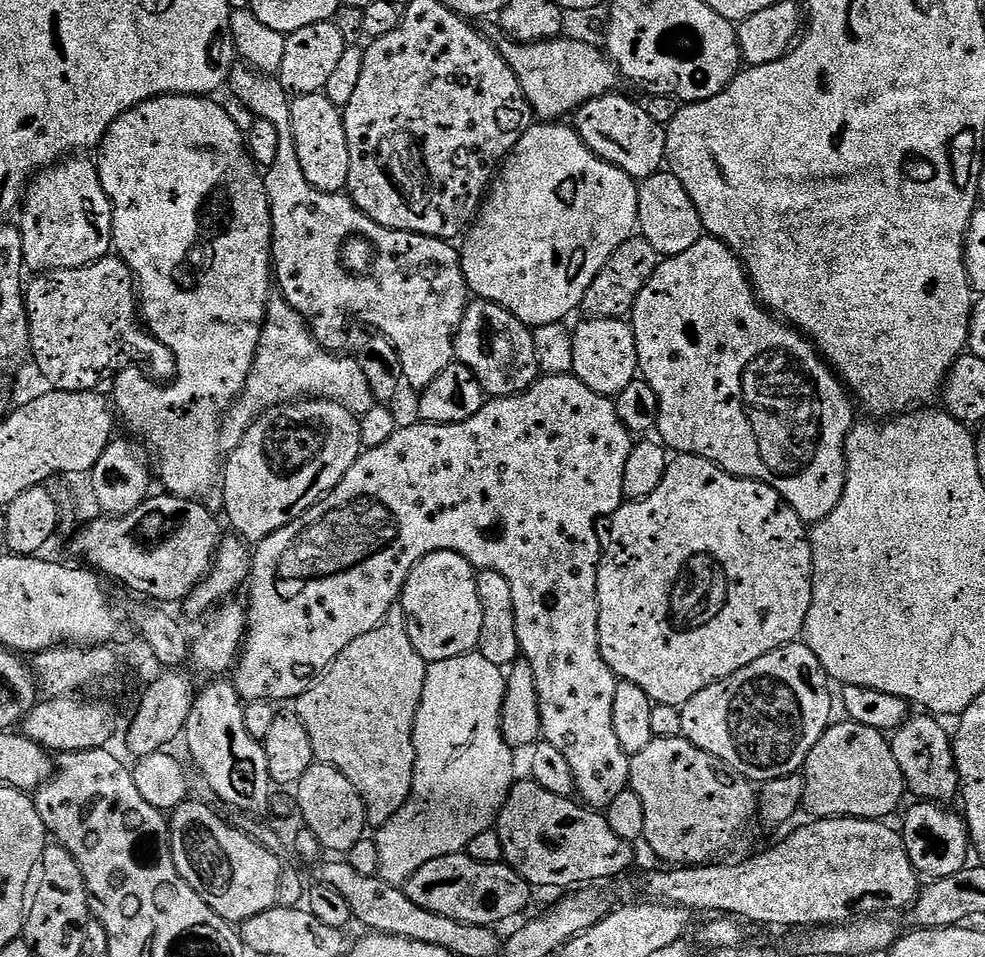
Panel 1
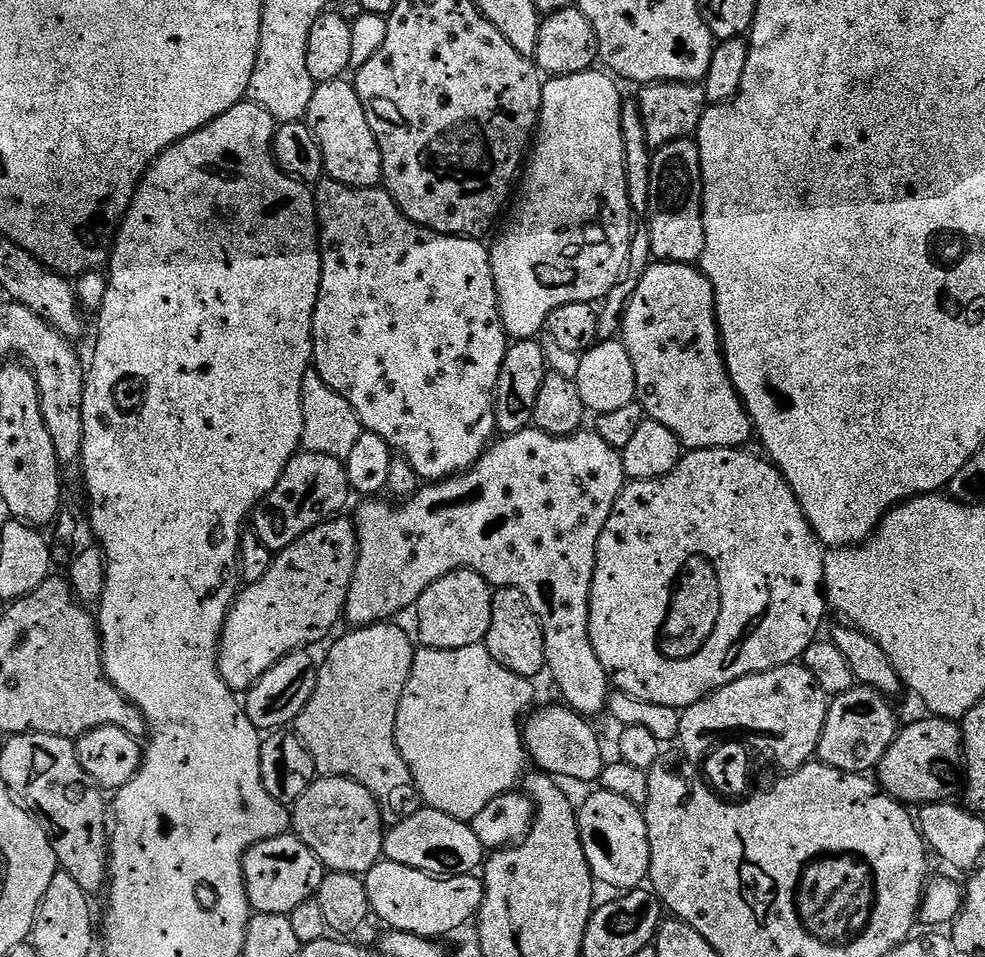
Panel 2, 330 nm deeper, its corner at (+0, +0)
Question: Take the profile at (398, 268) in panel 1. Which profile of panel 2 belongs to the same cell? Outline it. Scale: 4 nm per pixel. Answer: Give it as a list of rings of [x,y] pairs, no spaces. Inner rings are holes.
[[[331,178],[321,179],[320,183],[315,185],[314,199],[316,201],[316,219],[320,230],[320,289],[318,290],[318,302],[314,306],[314,314],[312,315],[312,364],[314,371],[322,378],[322,382],[326,382],[326,386],[330,386],[330,390],[334,390],[338,394],[342,394],[342,398],[346,398],[346,402],[350,402],[350,406],[354,406],[354,414],[358,414],[360,426],[363,431],[378,434],[378,438],[383,440],[392,447],[393,453],[399,454],[408,460],[410,466],[417,472],[419,479],[424,482],[435,482],[438,480],[446,480],[449,476],[455,476],[462,472],[467,472],[472,465],[479,462],[481,456],[488,451],[493,443],[494,437],[497,435],[496,426],[496,386],[498,384],[498,374],[504,365],[504,356],[508,353],[510,337],[504,330],[504,323],[500,320],[500,307],[498,306],[498,294],[494,286],[494,270],[492,269],[492,258],[487,247],[483,248],[481,241],[476,238],[467,236],[444,236],[440,232],[431,232],[428,228],[421,228],[415,224],[410,218],[406,218],[402,214],[402,210],[396,204],[396,199],[389,193],[384,191],[383,187],[375,188],[351,188],[345,184],[339,184],[338,181]]]

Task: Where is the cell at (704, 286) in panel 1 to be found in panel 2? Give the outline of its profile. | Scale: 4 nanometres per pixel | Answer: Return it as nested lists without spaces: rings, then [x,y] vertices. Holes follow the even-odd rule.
[[[652,262],[652,265],[640,276],[636,289],[632,292],[628,304],[623,309],[622,339],[626,350],[630,354],[630,362],[634,362],[634,374],[636,375],[636,400],[644,408],[645,417],[673,432],[685,449],[695,450],[698,448],[739,448],[743,449],[748,439],[753,439],[754,429],[752,420],[748,417],[748,411],[740,401],[736,393],[736,387],[732,385],[732,379],[724,365],[724,354],[720,347],[720,327],[716,325],[716,295],[711,282],[704,277],[699,267],[690,264],[669,264],[667,262]]]

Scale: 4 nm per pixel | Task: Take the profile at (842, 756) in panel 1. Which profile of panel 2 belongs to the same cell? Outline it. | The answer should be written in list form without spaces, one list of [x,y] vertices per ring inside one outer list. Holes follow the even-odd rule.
[[[929,715],[928,720],[916,720],[899,729],[896,740],[886,750],[880,760],[878,783],[889,796],[905,806],[923,806],[925,804],[943,804],[951,801],[952,796],[961,791],[964,771],[964,734],[961,725],[954,720],[943,720],[941,716]]]

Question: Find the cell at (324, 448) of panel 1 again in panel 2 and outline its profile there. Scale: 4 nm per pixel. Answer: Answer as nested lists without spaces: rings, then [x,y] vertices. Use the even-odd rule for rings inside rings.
[[[299,451],[280,478],[274,490],[266,497],[266,502],[256,505],[250,517],[251,531],[273,553],[290,546],[299,536],[306,534],[314,526],[333,519],[348,504],[350,489],[344,461],[313,452]]]

